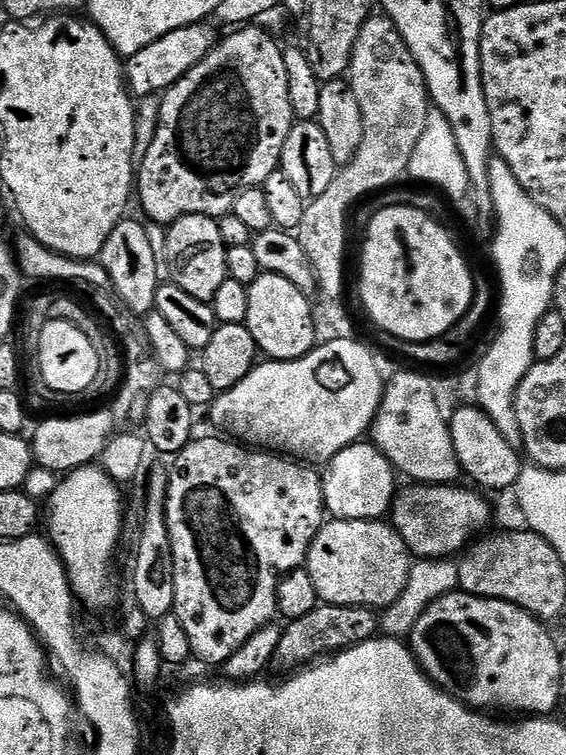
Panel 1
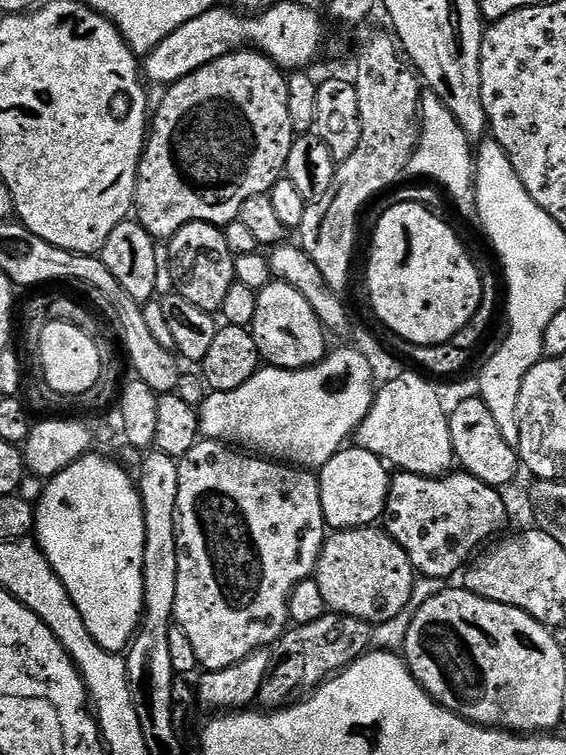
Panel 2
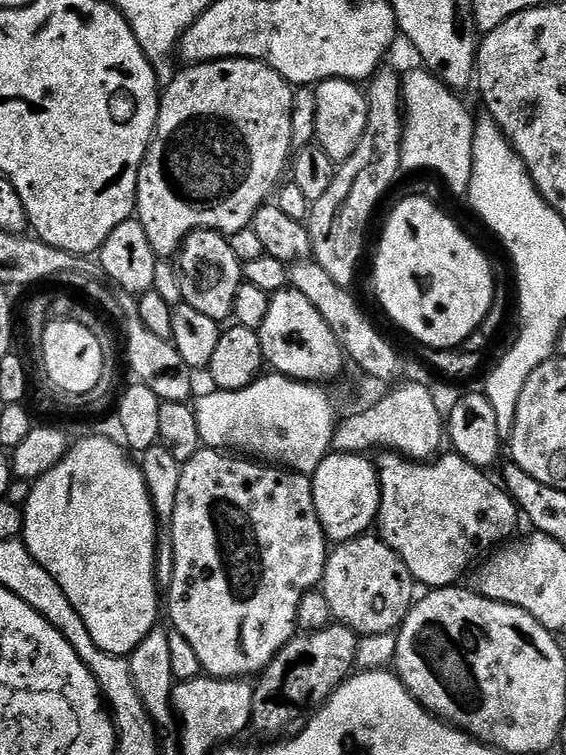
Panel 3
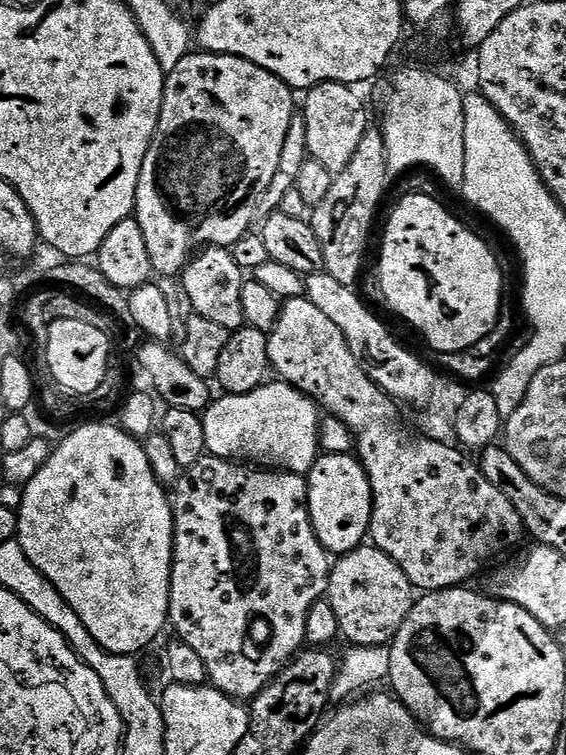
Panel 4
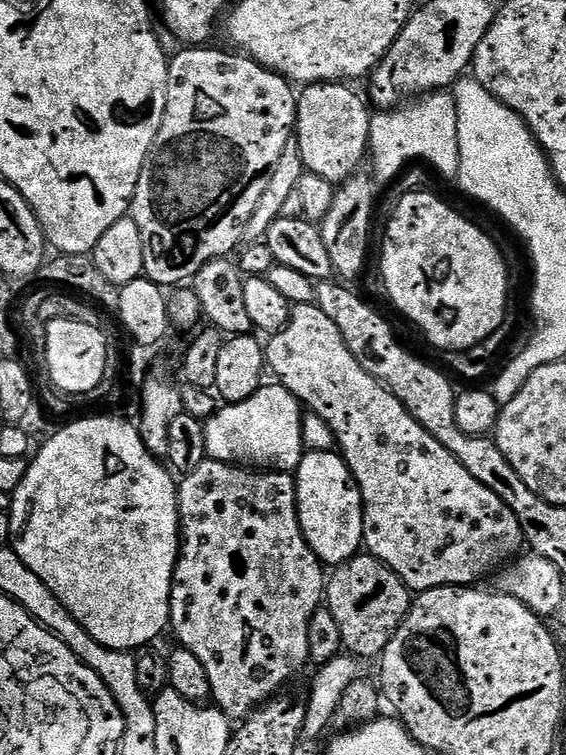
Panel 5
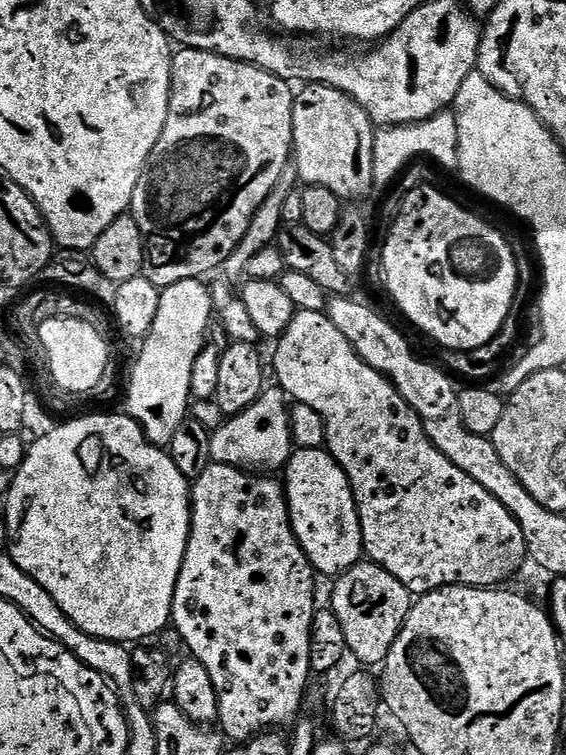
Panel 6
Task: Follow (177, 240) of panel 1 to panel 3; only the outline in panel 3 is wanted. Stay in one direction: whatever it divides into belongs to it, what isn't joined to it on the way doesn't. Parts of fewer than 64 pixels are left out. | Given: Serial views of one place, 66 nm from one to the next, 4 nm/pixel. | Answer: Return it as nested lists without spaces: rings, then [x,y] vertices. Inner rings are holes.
[[[202,230],[192,232],[185,238],[178,253],[180,260],[180,297],[185,304],[194,306],[206,318],[214,318],[218,322],[228,322],[234,316],[234,298],[238,298],[238,290],[244,278],[244,269],[238,258],[234,258],[234,250],[229,237],[223,232]]]

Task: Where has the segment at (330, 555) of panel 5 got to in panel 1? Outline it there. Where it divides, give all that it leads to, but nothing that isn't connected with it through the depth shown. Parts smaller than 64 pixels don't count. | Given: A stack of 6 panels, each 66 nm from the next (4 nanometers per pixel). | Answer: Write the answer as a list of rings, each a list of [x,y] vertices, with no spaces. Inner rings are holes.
[[[357,442],[327,461],[323,469],[322,479],[324,481],[324,507],[329,517],[338,520],[378,520],[389,515],[392,501],[396,498],[398,491],[398,473],[384,453],[371,442]]]

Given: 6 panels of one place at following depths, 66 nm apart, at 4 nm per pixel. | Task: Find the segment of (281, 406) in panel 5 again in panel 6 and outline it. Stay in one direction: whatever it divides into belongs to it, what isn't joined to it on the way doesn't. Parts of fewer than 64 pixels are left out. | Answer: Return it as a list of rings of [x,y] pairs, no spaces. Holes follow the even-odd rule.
[[[269,387],[249,408],[227,417],[220,429],[212,432],[212,458],[253,474],[276,474],[288,464],[294,445],[290,426],[289,401],[279,387]]]

